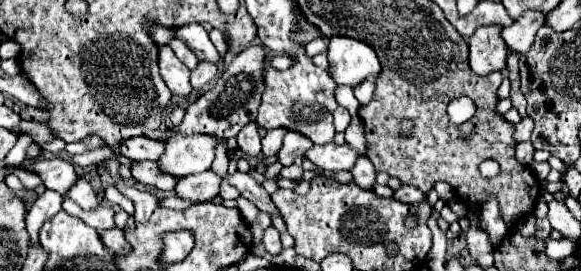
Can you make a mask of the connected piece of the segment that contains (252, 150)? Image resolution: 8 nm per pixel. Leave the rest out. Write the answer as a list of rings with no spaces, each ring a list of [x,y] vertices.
[[[247,123],[239,135],[237,135],[237,143],[239,143],[239,149],[243,153],[247,153],[249,157],[255,157],[259,151],[261,151],[261,135],[259,135],[259,127],[257,123]]]

